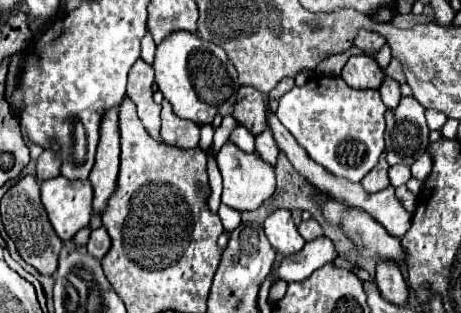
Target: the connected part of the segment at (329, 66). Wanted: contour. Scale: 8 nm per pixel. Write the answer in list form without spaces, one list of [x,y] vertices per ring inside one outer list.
[[[352,46],[348,52],[342,52],[342,54],[336,54],[336,56],[328,56],[326,60],[322,60],[316,68],[316,74],[328,74],[328,76],[340,76],[342,72],[342,66],[346,64],[346,60],[350,56],[364,54],[362,50]]]

